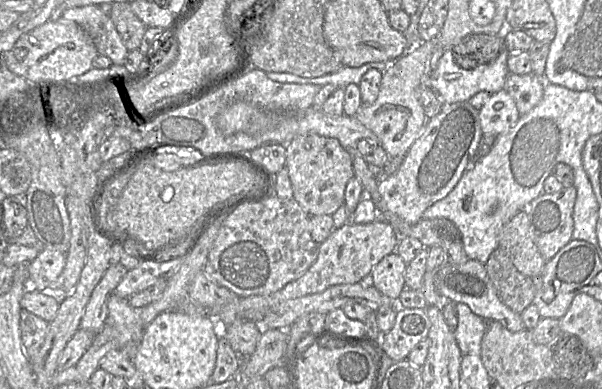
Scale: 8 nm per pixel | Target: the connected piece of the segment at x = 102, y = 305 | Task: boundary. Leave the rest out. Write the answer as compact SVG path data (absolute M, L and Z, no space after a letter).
M112 263L93 290L83 313L80 328L98 333L107 324L108 300L128 270L119 263Z

